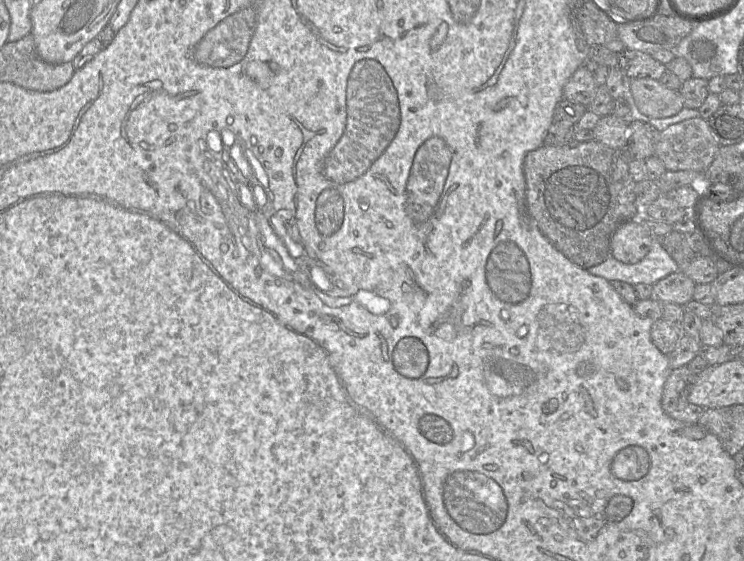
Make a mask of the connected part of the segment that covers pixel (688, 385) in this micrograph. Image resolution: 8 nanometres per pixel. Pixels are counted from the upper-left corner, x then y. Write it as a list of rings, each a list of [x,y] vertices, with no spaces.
[[[685,365],[670,371],[663,387],[661,405],[669,417],[686,424],[697,424],[705,409],[688,401],[695,377]]]

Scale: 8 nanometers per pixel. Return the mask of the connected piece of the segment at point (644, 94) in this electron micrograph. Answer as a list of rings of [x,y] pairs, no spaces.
[[[651,78],[631,79],[631,93],[638,110],[647,117],[663,119],[684,108],[679,91],[666,88]]]

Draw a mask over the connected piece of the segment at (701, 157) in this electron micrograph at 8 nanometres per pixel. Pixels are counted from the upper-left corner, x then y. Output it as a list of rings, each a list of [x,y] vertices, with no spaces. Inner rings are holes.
[[[695,117],[672,124],[661,131],[654,155],[661,160],[667,171],[690,170],[703,174],[713,162],[719,148],[707,120]]]

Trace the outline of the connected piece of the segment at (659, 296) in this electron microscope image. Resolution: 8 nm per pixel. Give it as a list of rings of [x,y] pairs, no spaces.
[[[679,270],[653,285],[653,297],[661,303],[684,306],[693,299],[696,284]]]

